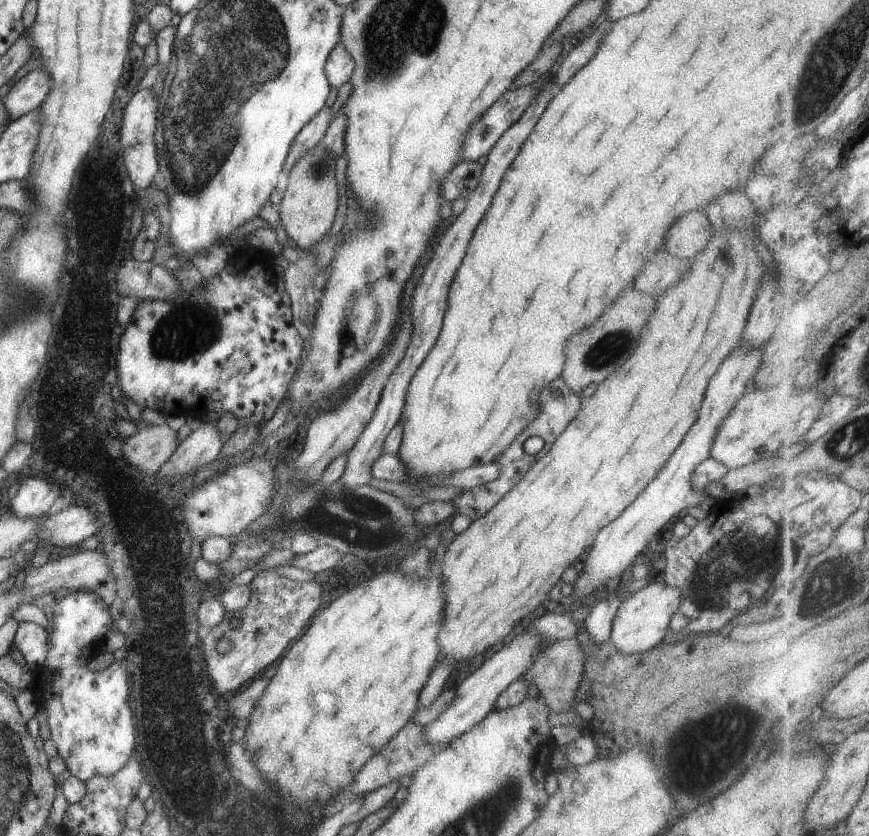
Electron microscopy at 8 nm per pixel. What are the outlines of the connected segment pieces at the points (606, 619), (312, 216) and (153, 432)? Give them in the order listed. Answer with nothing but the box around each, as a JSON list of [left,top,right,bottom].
[[584,581,623,647],[276,142,338,249],[121,425,176,475]]

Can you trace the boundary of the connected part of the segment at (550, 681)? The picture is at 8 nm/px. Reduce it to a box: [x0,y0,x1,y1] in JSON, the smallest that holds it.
[522,637,583,713]

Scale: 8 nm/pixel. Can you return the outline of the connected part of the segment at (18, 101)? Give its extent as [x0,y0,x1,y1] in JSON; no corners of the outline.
[1,68,49,121]

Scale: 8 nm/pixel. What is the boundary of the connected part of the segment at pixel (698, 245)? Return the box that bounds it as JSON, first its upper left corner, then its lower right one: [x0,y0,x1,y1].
[663,212,713,258]

